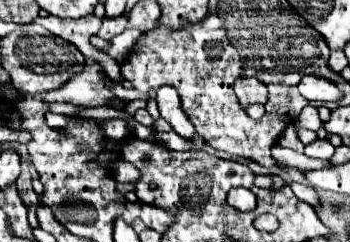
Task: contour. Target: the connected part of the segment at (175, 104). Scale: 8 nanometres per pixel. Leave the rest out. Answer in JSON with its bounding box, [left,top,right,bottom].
[157,85,195,139]

